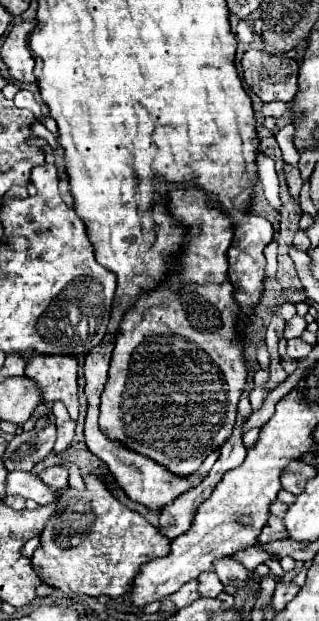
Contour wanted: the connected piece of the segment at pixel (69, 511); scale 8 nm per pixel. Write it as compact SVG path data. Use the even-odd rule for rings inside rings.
M83 474L85 490L65 488L61 490L61 498L57 502L57 514L49 518L45 530L41 532L41 546L33 554L33 568L41 576L41 580L65 594L77 592L87 596L109 596L119 598L127 594L133 586L133 578L139 574L141 564L165 556L169 552L169 540L149 524L139 512L133 512L119 504L105 484L93 474Z

